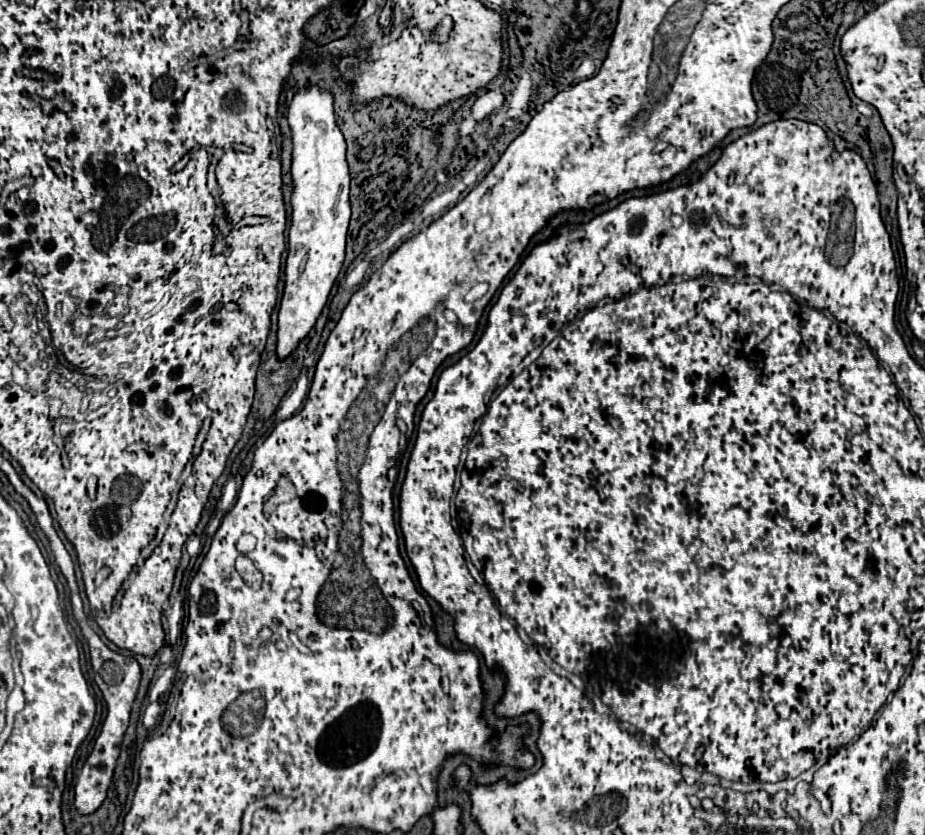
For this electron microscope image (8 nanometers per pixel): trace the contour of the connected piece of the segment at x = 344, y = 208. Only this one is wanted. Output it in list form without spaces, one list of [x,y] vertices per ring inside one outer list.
[[[317,86],[303,88],[295,94],[287,114],[293,134],[293,194],[291,196],[291,228],[289,228],[289,256],[285,266],[285,292],[279,306],[279,332],[277,332],[277,358],[285,360],[299,346],[299,342],[315,326],[323,306],[327,304],[333,282],[345,260],[347,226],[351,218],[349,206],[349,168],[345,160],[345,138],[335,124],[333,94],[321,92]]]

